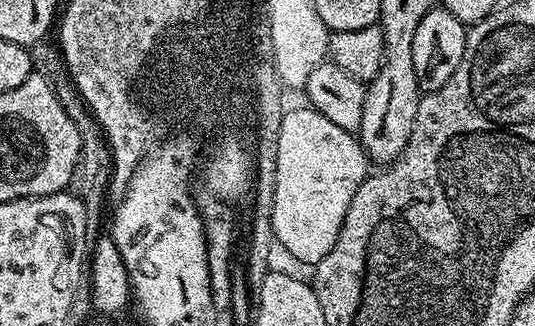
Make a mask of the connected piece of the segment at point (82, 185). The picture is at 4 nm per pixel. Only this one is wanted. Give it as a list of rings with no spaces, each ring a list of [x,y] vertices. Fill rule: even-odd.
[[[49,41],[38,42],[30,48],[32,68],[35,73],[45,75],[52,83],[55,95],[58,96],[59,103],[67,112],[75,126],[79,130],[80,150],[78,164],[75,165],[74,172],[71,173],[68,192],[82,200],[87,212],[87,230],[90,234],[96,233],[100,226],[99,218],[106,196],[106,190],[110,182],[110,168],[112,166],[112,158],[110,156],[109,143],[105,138],[103,130],[99,126],[99,122],[94,119],[91,110],[86,106],[84,98],[77,92],[72,78],[68,74],[68,67],[64,63],[64,57],[59,49]]]

